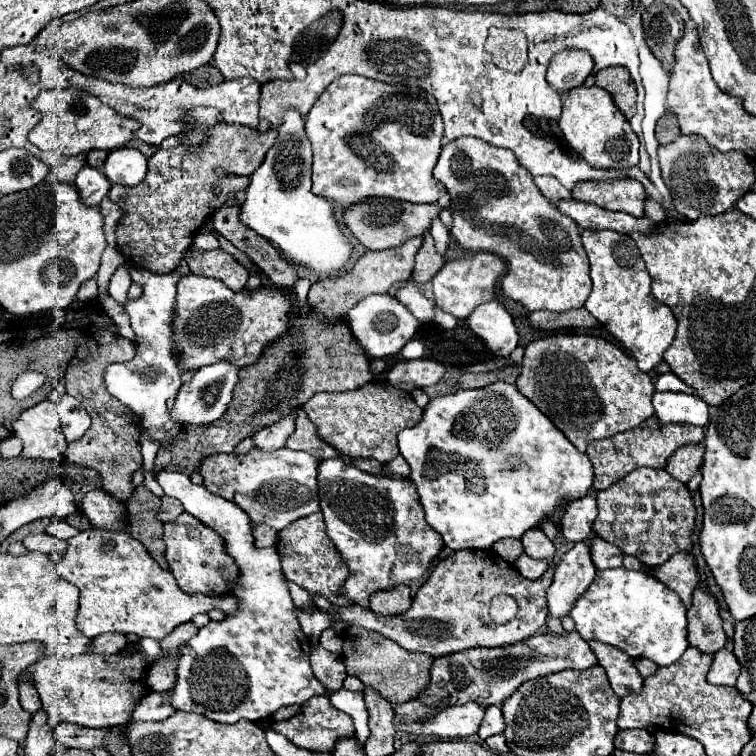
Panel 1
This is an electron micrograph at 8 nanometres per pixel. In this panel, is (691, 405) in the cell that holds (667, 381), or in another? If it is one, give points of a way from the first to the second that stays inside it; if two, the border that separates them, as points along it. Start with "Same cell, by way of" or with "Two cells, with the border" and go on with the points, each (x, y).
Two cells, with the border (655, 391), (672, 391), (688, 394), (693, 393)

